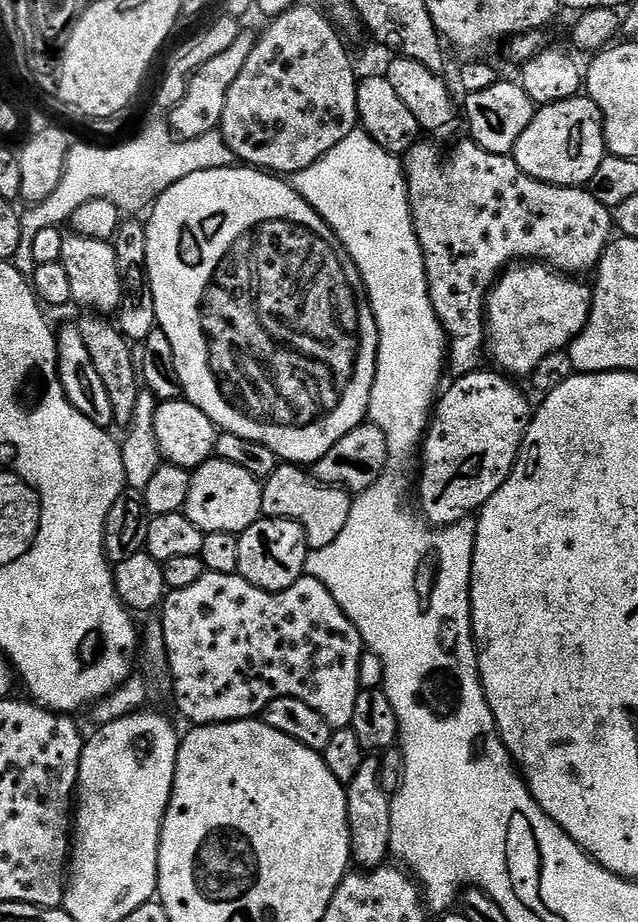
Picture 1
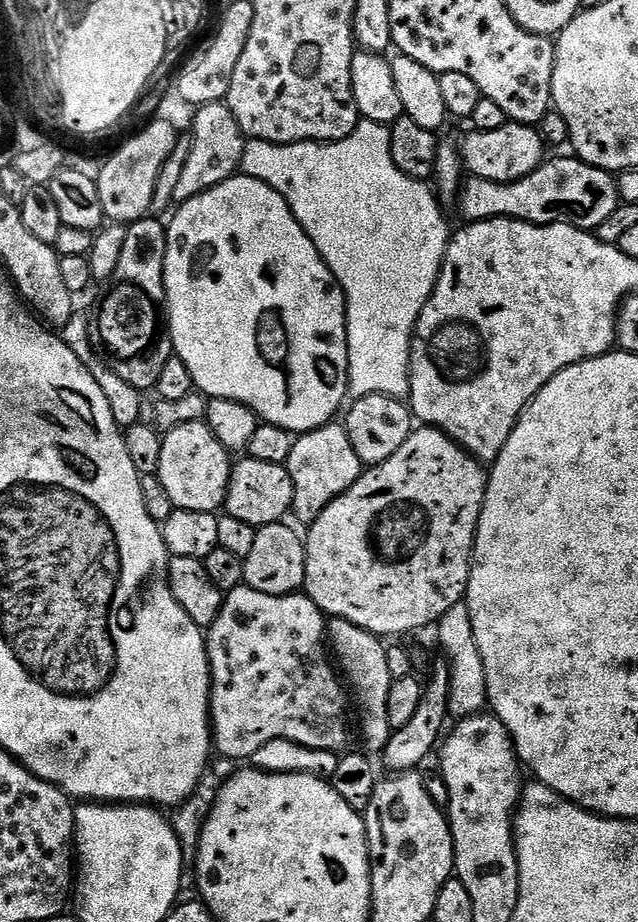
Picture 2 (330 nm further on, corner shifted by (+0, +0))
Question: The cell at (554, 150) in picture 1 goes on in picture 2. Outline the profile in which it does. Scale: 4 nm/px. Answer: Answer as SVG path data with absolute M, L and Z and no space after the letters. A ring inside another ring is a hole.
M509 122L498 126L498 130L469 131L464 145L459 145L463 167L475 179L489 180L499 184L512 184L516 180L526 178L546 159L544 137L530 124Z

